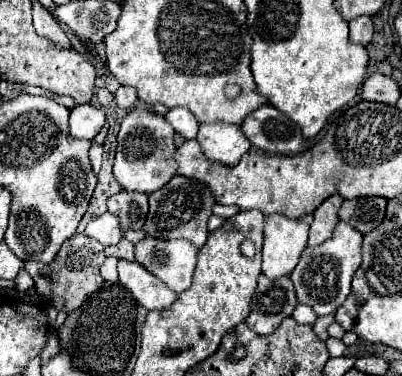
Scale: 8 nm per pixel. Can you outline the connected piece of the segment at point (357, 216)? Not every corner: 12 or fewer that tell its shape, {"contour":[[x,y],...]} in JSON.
{"contour":[[385,197],[343,201],[339,217],[359,233],[385,217]]}

